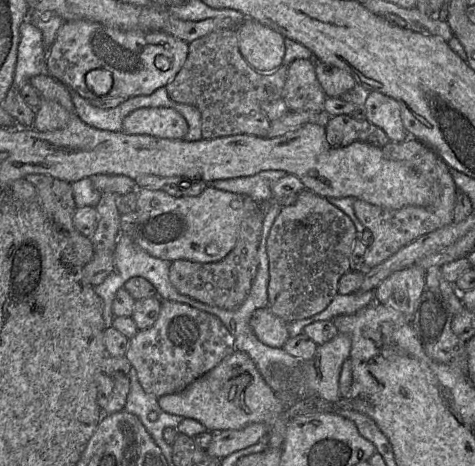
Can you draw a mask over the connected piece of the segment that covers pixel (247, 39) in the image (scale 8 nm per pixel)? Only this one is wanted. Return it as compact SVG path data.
M247 18L236 32L240 53L253 69L269 74L283 64L285 37L281 33Z

